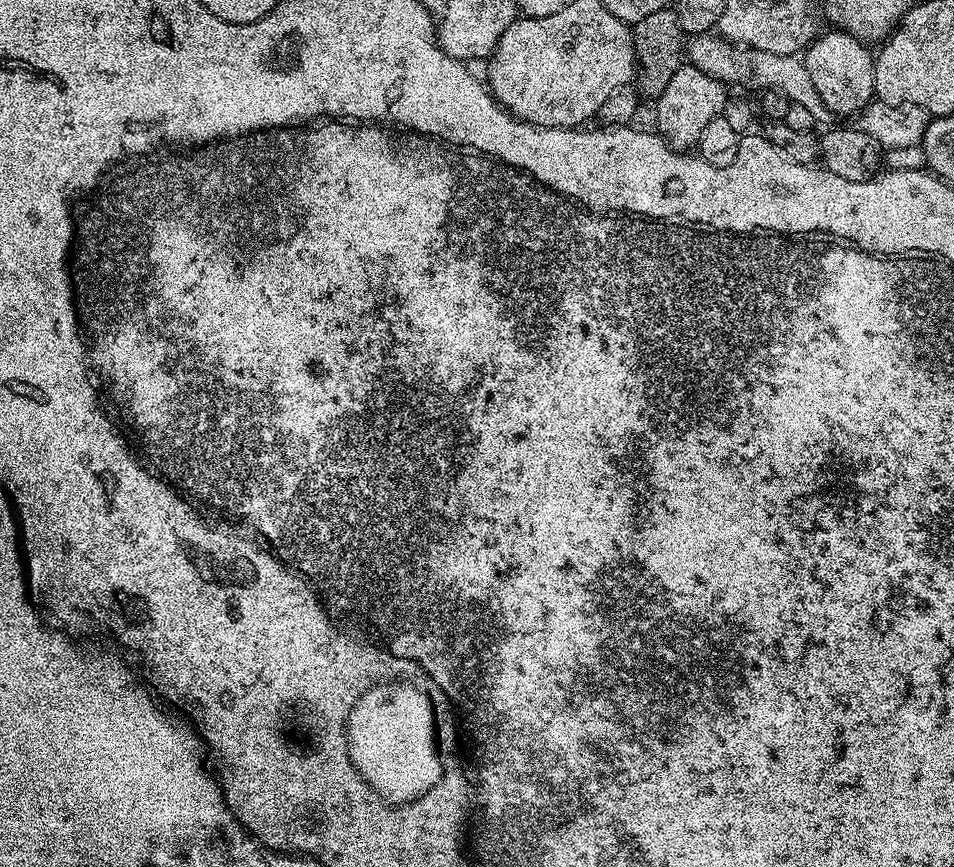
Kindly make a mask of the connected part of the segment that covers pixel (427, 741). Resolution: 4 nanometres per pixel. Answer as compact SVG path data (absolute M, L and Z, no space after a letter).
M412 684L369 687L348 715L348 756L358 775L387 803L395 806L416 800L440 781L440 754L434 723L434 704Z

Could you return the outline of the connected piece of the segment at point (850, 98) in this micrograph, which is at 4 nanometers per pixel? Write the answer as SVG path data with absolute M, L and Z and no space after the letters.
M830 30L832 32L817 37L807 48L804 54L804 61L817 87L819 96L834 116L856 116L860 111L870 104L875 97L876 71L873 53L868 52L869 48L863 41L857 39L844 30Z

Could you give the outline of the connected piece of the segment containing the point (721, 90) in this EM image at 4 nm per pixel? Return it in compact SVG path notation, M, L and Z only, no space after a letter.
M683 63L670 78L670 85L657 97L657 129L667 141L669 147L676 151L689 151L700 141L702 131L714 118L723 115L728 104L727 87L720 80L712 79L699 65Z

